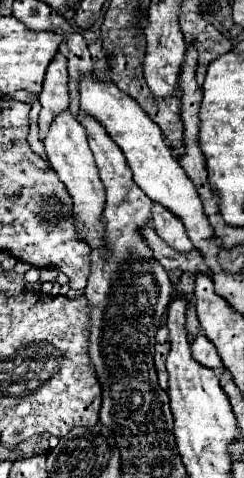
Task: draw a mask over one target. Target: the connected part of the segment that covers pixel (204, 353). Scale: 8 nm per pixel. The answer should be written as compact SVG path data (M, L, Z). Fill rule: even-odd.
M199 333L193 343L191 343L191 351L193 351L193 357L205 365L205 367L211 367L211 369L217 369L219 365L223 365L219 361L219 355L215 353L215 347L211 345L211 341L207 341L207 337L203 337L203 333Z

